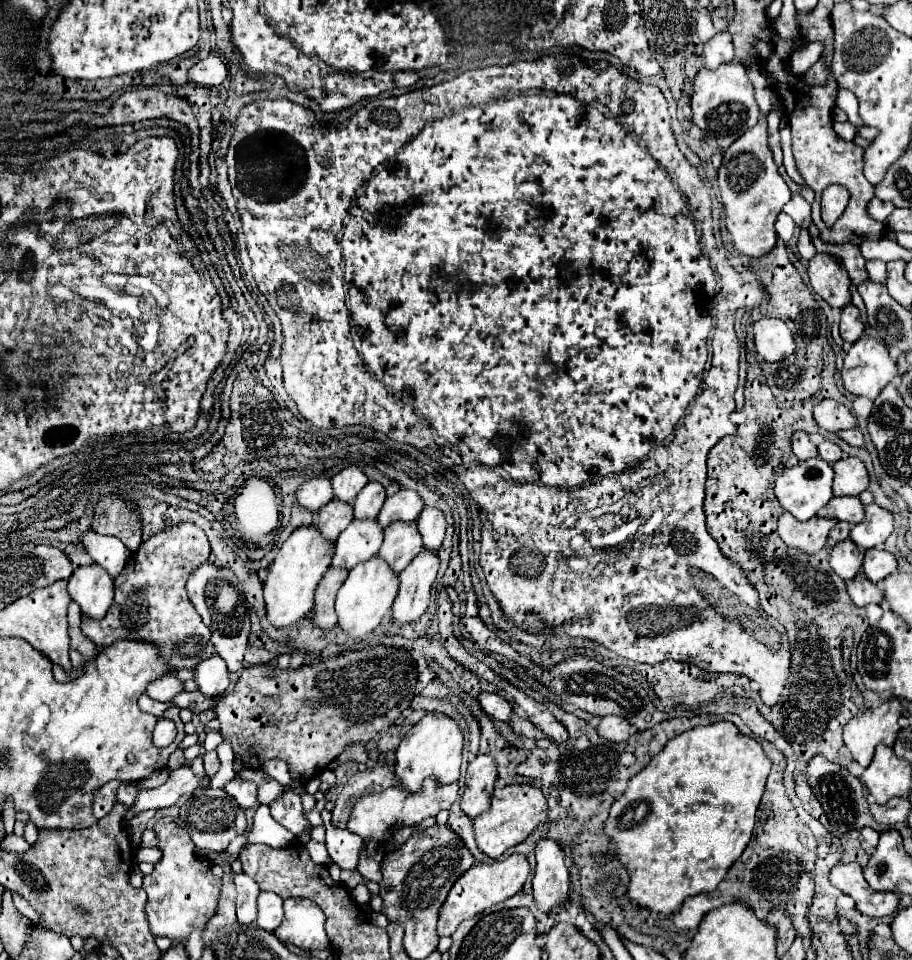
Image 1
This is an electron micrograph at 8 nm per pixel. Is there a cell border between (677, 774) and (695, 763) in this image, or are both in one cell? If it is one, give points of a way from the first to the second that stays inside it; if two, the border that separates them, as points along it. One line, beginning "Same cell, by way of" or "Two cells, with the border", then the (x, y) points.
Same cell, by way of (683, 764)

